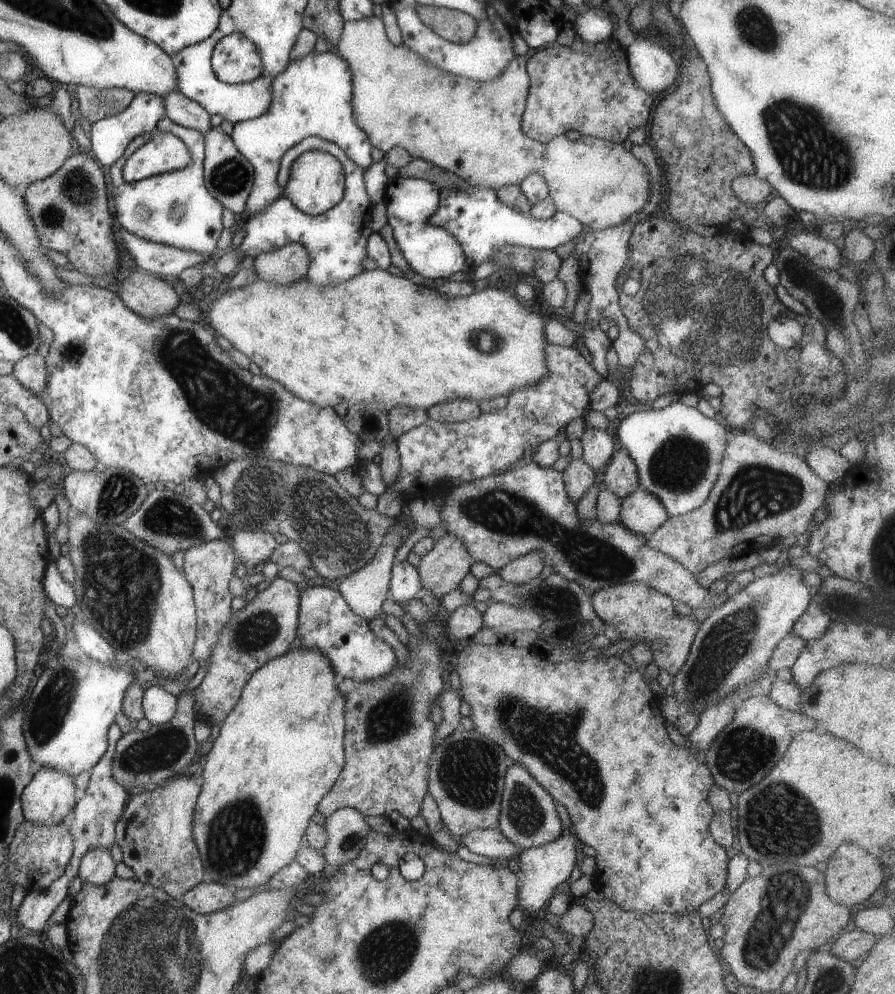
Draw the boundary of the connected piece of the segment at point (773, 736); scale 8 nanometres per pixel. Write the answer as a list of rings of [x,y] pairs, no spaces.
[[[756,692],[752,696],[748,696],[737,706],[732,720],[720,731],[706,752],[706,764],[712,773],[713,782],[729,793],[740,794],[740,792],[748,790],[750,786],[758,784],[780,762],[780,758],[784,756],[797,732],[812,731],[815,726],[813,718],[806,716],[803,712],[797,713],[781,707],[768,695]]]

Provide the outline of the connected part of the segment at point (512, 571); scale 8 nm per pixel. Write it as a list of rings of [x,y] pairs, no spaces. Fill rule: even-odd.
[[[540,551],[527,552],[505,564],[498,574],[508,582],[524,584],[544,570],[544,557]]]

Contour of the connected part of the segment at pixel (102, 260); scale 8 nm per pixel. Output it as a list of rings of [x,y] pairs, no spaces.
[[[76,148],[74,152],[60,165],[60,168],[50,176],[29,184],[23,195],[27,209],[37,231],[44,250],[57,250],[65,254],[69,260],[69,267],[88,276],[113,275],[118,271],[118,252],[112,234],[112,216],[108,210],[108,192],[106,192],[106,178],[98,164],[84,150]]]

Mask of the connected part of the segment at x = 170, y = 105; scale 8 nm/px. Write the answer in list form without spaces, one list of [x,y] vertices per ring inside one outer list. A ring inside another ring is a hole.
[[[174,91],[162,97],[167,115],[176,124],[187,129],[194,129],[206,134],[213,126],[210,124],[211,114],[195,100]]]

